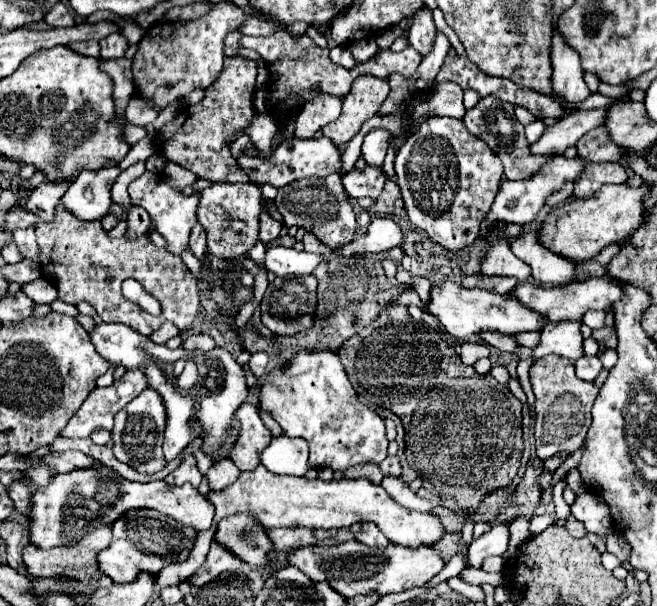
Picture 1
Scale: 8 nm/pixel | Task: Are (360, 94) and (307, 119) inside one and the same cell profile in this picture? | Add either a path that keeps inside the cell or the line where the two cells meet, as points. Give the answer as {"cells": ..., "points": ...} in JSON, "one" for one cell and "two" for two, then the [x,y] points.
{"cells":"two","points":[[322,130],[324,129],[324,126],[327,126],[328,124],[330,124],[330,122],[336,121],[340,117],[342,100]]}

